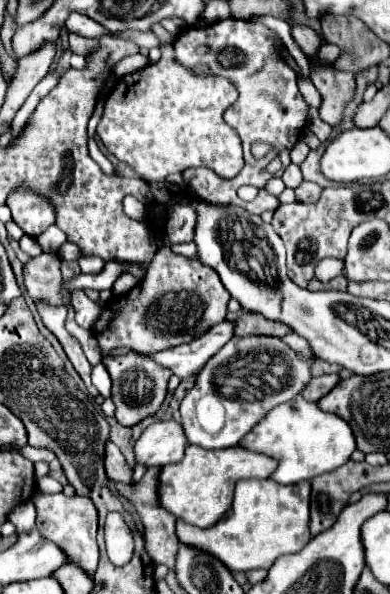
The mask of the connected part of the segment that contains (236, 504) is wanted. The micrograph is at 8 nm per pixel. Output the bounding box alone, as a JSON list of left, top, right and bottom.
[177,479,311,571]

